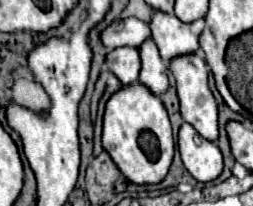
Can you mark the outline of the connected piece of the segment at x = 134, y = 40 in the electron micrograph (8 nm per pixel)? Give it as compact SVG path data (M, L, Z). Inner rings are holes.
M138 18L116 20L102 32L102 44L108 50L120 48L120 46L140 48L148 38L150 38L150 26Z

